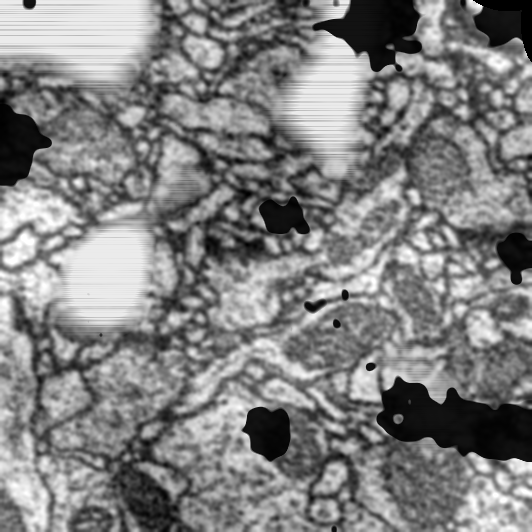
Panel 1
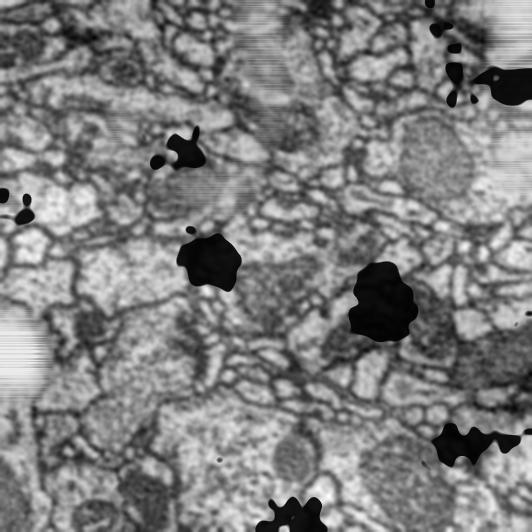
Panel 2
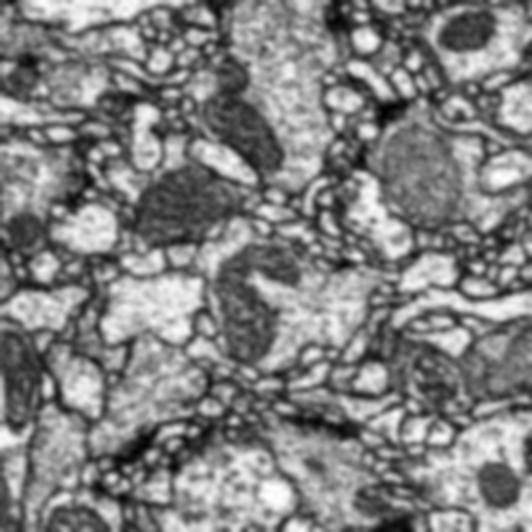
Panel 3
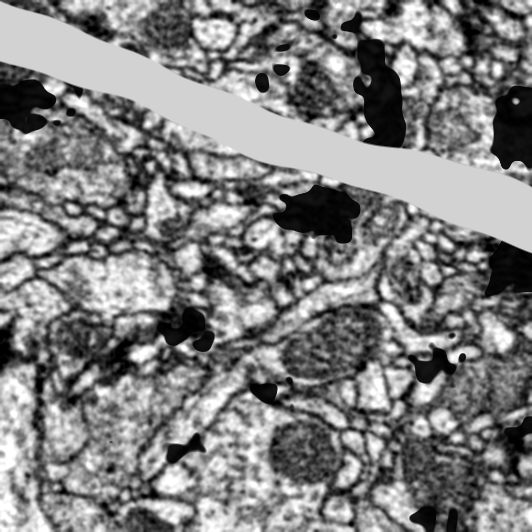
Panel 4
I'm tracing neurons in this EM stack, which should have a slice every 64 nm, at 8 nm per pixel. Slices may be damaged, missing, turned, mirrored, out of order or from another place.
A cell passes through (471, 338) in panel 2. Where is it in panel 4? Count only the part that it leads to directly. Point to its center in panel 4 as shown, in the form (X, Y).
(497, 338)

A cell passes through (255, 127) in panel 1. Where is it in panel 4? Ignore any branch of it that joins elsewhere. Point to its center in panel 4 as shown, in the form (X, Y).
(249, 92)

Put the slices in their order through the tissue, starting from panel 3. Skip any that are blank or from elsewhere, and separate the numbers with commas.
3, 2, 1, 4

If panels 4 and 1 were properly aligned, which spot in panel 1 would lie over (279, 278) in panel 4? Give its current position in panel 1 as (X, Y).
(278, 267)

